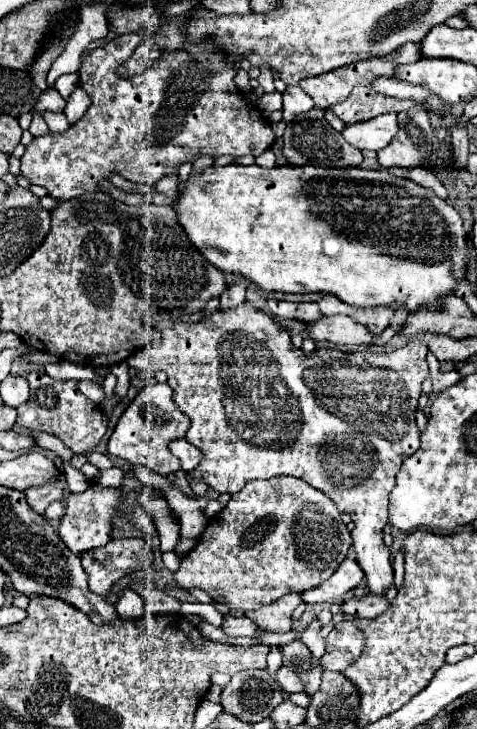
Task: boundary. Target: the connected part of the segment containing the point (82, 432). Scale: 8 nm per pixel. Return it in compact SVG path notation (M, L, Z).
M33 371L27 375L29 399L17 407L17 425L31 431L45 431L59 437L75 457L85 457L105 435L107 423L101 409L77 389L77 381L57 381L45 371Z

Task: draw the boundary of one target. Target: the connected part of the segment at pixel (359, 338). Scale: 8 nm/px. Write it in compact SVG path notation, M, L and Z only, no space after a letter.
M347 315L321 317L313 325L307 325L307 329L315 341L331 341L335 345L355 345L365 349L375 345L375 335Z

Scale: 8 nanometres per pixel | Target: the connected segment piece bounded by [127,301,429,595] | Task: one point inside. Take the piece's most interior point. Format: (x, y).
(259, 408)

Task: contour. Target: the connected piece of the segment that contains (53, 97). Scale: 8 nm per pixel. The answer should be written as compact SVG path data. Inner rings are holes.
M47 89L45 93L41 93L41 97L37 99L37 103L33 107L33 111L39 113L39 115L43 115L47 111L61 113L63 109L65 109L65 101L63 101L63 97L59 95L57 89Z

